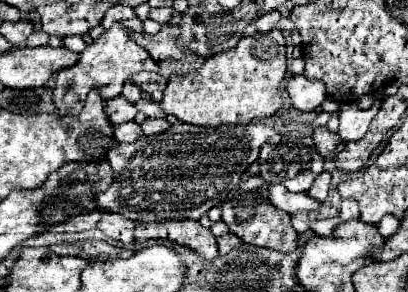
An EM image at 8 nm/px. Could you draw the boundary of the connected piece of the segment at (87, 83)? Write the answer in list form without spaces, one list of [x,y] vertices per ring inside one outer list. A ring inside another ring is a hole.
[[[115,23],[111,29],[107,29],[101,37],[97,37],[79,57],[79,63],[63,69],[55,75],[55,89],[53,89],[53,103],[59,111],[59,115],[79,115],[85,97],[91,89],[97,89],[101,99],[109,101],[121,95],[123,85],[129,81],[129,77],[133,73],[139,71],[157,71],[157,63],[153,63],[151,55],[137,45],[131,37],[129,31],[125,27],[121,27],[119,23]]]

